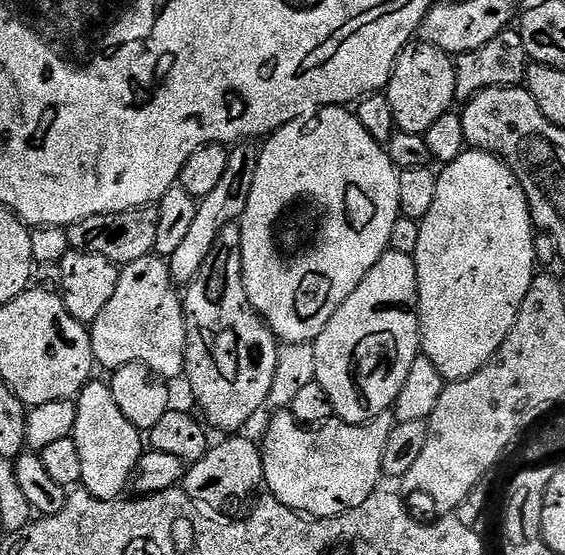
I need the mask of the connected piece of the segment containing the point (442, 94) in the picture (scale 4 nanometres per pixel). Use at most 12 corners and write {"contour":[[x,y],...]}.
{"contour":[[403,49],[385,94],[395,127],[422,136],[456,103],[455,60]]}

